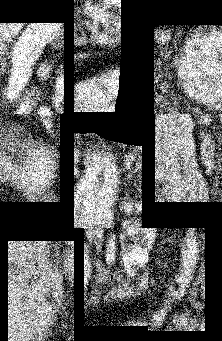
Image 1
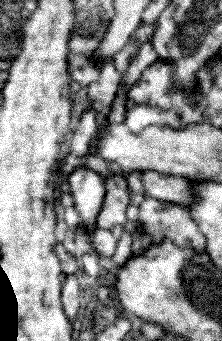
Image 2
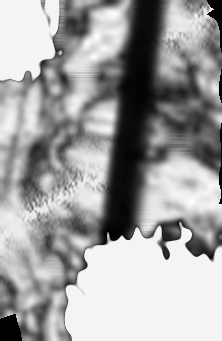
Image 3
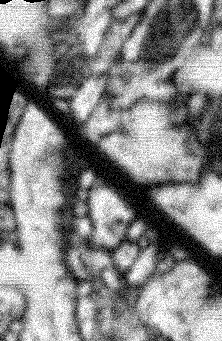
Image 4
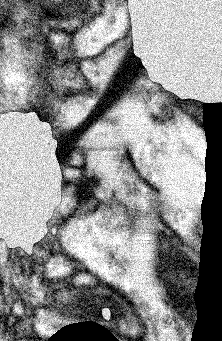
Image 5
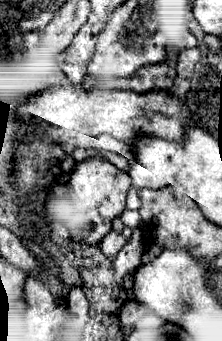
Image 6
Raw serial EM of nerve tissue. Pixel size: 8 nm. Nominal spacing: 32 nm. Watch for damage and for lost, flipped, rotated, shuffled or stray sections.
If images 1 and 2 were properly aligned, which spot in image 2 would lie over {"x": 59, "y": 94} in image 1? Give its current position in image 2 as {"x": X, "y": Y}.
{"x": 163, "y": 37}

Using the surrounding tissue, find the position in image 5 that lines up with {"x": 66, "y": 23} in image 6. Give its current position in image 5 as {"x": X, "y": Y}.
{"x": 99, "y": 34}

